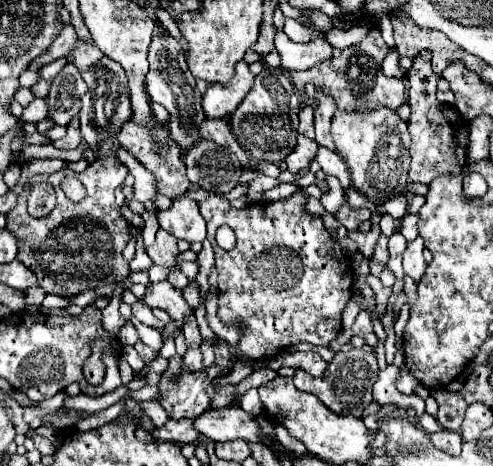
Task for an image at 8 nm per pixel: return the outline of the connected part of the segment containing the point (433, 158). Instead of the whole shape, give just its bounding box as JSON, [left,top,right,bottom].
[407,51,469,185]

